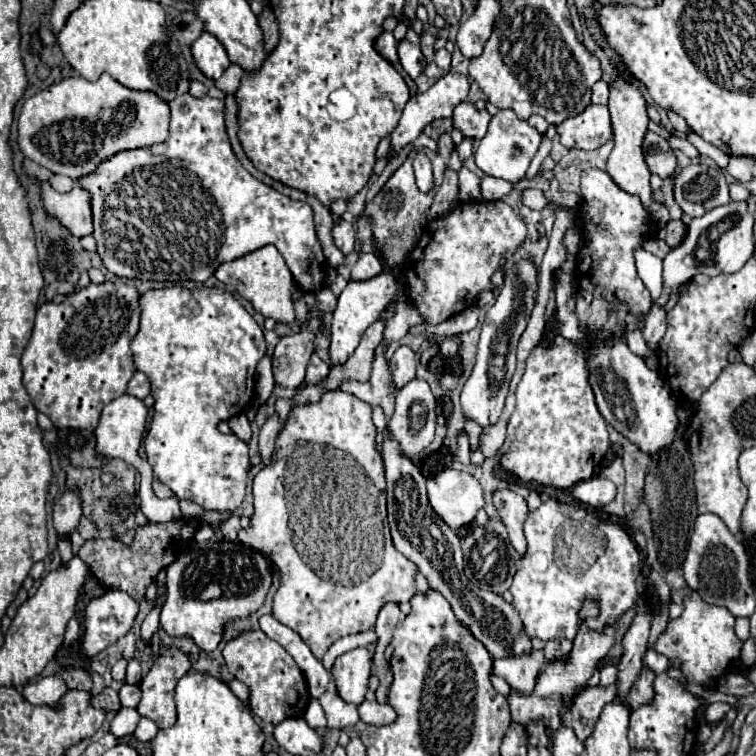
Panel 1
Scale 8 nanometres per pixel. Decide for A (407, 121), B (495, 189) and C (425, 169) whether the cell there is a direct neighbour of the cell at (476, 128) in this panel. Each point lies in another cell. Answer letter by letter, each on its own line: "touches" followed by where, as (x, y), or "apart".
A: touches (455, 108)
B: apart
C: apart

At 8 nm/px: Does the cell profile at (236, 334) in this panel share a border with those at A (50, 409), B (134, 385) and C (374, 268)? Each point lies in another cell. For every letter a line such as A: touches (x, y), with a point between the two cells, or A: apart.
A: touches (135, 333)
B: touches (146, 377)
C: apart

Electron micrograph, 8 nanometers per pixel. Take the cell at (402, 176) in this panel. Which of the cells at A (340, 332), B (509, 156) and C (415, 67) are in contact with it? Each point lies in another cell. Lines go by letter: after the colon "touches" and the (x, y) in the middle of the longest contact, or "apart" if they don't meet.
A: touches (391, 270)
B: apart
C: apart

